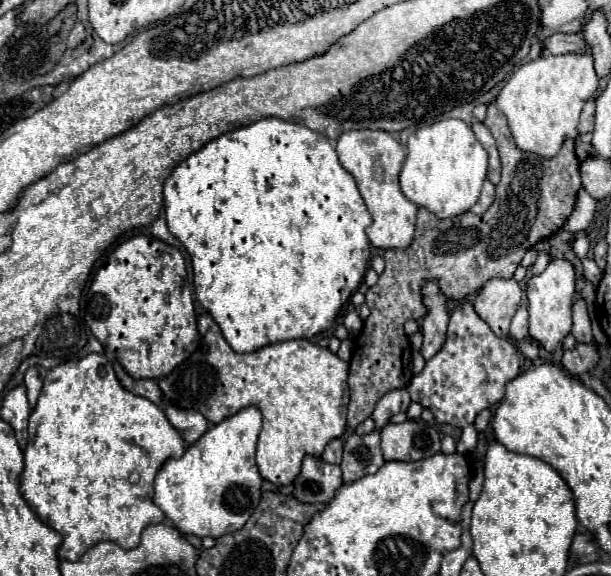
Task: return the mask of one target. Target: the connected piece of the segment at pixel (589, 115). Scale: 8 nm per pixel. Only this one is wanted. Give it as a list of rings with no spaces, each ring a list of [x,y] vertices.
[[[588,100],[580,116],[578,132],[592,132],[592,128],[594,128],[594,100]]]

